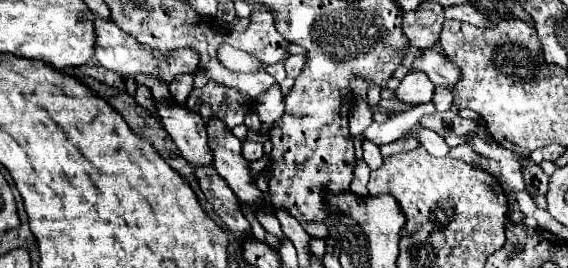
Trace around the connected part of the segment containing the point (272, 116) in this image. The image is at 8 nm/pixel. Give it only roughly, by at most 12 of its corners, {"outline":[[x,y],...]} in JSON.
{"outline":[[279,84],[255,100],[263,122],[283,116],[285,100]]}

